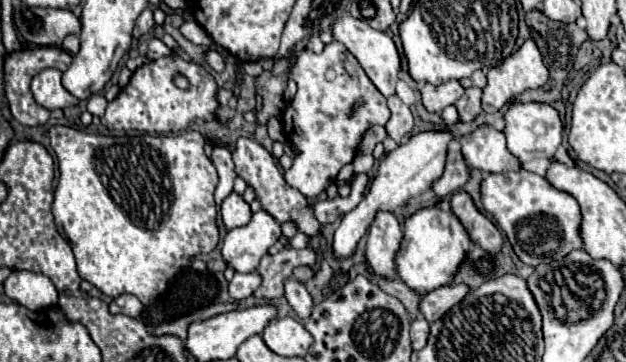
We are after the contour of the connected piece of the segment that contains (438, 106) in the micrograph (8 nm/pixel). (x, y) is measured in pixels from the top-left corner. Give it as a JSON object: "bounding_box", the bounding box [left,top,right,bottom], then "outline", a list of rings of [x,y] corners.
{"bounding_box":[420,80,464,112],"outline":[[[450,80],[440,86],[424,84],[420,86],[420,92],[422,92],[422,104],[428,112],[442,112],[446,106],[456,104],[456,100],[464,94],[464,88],[460,86],[458,80]]]}

